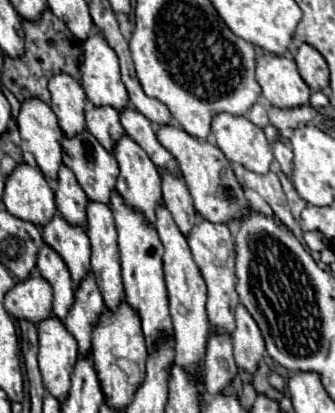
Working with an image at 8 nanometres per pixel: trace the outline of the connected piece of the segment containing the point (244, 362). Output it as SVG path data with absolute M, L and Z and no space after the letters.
M244 305L236 307L236 329L232 333L232 345L236 365L248 373L254 373L266 347L256 321Z

